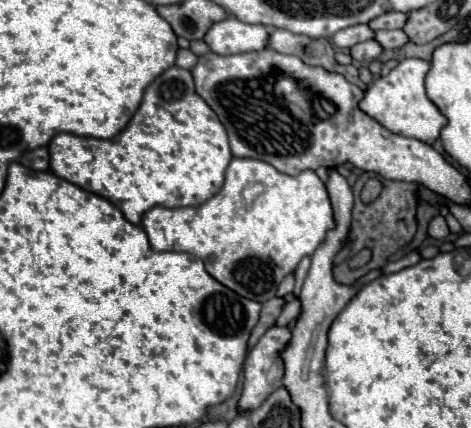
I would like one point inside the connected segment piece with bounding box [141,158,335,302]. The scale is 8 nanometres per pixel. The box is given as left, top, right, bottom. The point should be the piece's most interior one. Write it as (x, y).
(255, 230)

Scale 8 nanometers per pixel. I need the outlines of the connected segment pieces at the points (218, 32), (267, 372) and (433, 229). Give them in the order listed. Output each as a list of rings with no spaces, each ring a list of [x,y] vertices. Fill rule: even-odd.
[[[235,16],[225,18],[209,28],[205,42],[215,54],[241,54],[267,48],[267,28],[261,24],[247,24]]]
[[[273,324],[259,338],[259,342],[249,350],[247,360],[245,360],[243,394],[241,394],[241,400],[239,400],[239,408],[241,410],[257,408],[271,392],[275,392],[281,386],[281,380],[283,380],[283,358],[281,358],[281,352],[283,352],[283,348],[287,348],[289,340],[291,340],[291,328]]]
[[[435,216],[431,222],[429,222],[429,236],[431,238],[447,238],[449,236],[449,228],[447,228],[447,222],[443,216]]]

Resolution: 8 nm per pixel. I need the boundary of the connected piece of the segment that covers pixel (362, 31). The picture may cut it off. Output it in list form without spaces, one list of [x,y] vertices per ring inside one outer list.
[[[359,24],[359,26],[351,26],[351,28],[337,32],[333,36],[333,42],[339,48],[351,48],[351,46],[365,42],[365,40],[371,40],[371,38],[375,38],[375,32],[367,24]]]

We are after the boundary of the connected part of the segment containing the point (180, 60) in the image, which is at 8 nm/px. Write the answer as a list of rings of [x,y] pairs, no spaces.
[[[179,50],[179,52],[177,52],[177,62],[175,62],[175,64],[181,66],[181,68],[191,70],[191,68],[197,64],[197,56],[195,56],[191,50]]]

